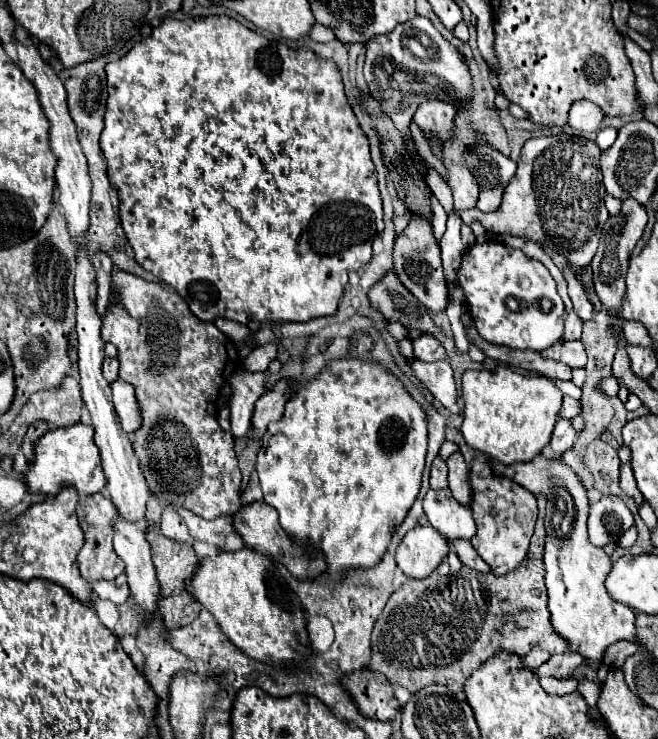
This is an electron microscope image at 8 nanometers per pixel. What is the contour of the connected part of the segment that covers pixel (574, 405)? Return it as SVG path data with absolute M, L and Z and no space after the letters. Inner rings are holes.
M564 396L559 415L567 419L572 419L581 412L581 403L579 400L569 396Z

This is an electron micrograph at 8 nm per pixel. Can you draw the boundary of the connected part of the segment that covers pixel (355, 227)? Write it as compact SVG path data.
M209 15L209 17L187 17L187 19L171 19L167 17L159 27L153 29L153 33L149 37L145 37L141 43L137 43L125 57L121 57L115 63L107 63L105 67L107 71L107 85L109 85L109 99L107 99L107 113L105 113L105 129L101 133L101 147L103 153L107 157L107 173L109 173L109 181L113 185L117 185L119 189L119 201L121 201L121 227L125 231L127 241L131 243L133 251L135 251L135 261L139 265L145 267L145 271L155 273L159 279L163 279L167 285L171 285L173 289L177 289L177 293L181 293L181 297L189 303L191 311L201 317L203 321L215 321L217 317L227 317L231 321L243 323L247 325L249 321L309 321L315 317L323 317L323 315L333 315L337 311L337 303L343 295L343 287L349 281L349 273L361 269L365 263L369 263L371 259L371 243L377 235L381 235L383 231L383 201L381 201L381 193L377 187L377 171L375 165L371 161L371 153L369 153L369 139L363 133L345 93L343 93L343 81L341 81L341 73L337 69L337 65L329 59L321 59L319 55L315 55L309 49L293 49L287 47L281 41L269 41L263 35L257 35L255 31L247 29L245 25L241 25L239 21L227 17L227 15Z

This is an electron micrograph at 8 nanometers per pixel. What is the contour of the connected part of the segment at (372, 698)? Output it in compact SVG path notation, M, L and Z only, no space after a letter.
M365 669L365 671L355 671L353 675L347 675L343 679L345 689L351 693L355 699L361 715L379 719L379 721L391 721L397 711L401 709L393 687L385 675Z

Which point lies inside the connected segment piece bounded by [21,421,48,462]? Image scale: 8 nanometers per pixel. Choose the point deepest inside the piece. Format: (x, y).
(35, 431)

